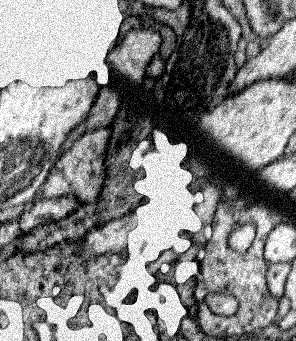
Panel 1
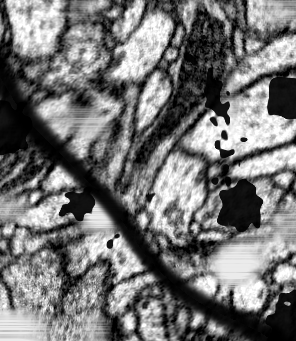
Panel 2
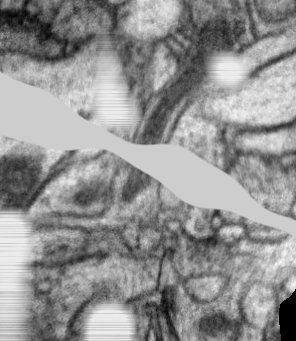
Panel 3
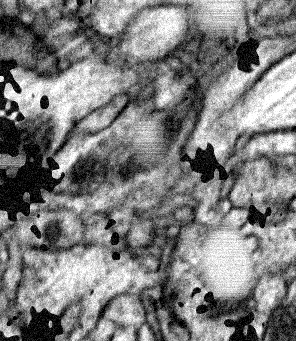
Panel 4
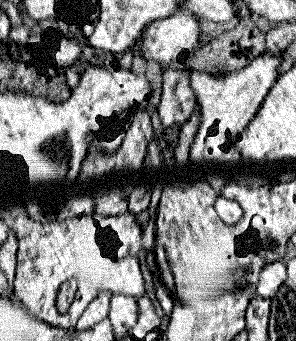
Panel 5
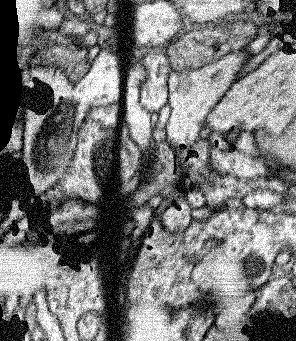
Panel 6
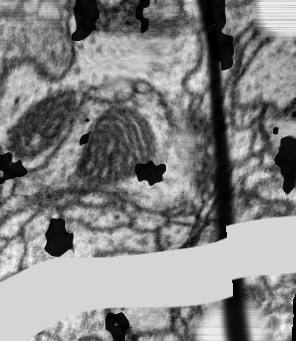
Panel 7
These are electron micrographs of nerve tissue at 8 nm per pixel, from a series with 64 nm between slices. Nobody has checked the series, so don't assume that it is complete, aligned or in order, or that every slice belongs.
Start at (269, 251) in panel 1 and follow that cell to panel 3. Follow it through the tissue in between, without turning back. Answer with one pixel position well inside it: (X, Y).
(259, 306)

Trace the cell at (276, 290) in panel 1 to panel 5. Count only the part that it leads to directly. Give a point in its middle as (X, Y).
(257, 316)

